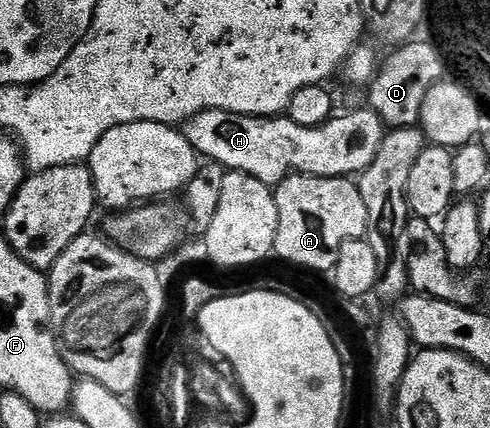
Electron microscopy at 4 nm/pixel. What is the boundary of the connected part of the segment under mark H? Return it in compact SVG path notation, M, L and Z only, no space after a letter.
M361 105L357 111L352 111L349 115L339 115L329 119L322 127L307 127L294 125L294 121L287 117L203 111L193 119L187 119L182 125L182 130L186 141L190 141L190 145L196 150L197 156L218 163L228 171L241 171L250 177L258 177L258 181L262 181L267 187L275 188L283 179L289 179L291 175L342 179L359 176L360 172L371 165L386 134L381 118L367 105Z

